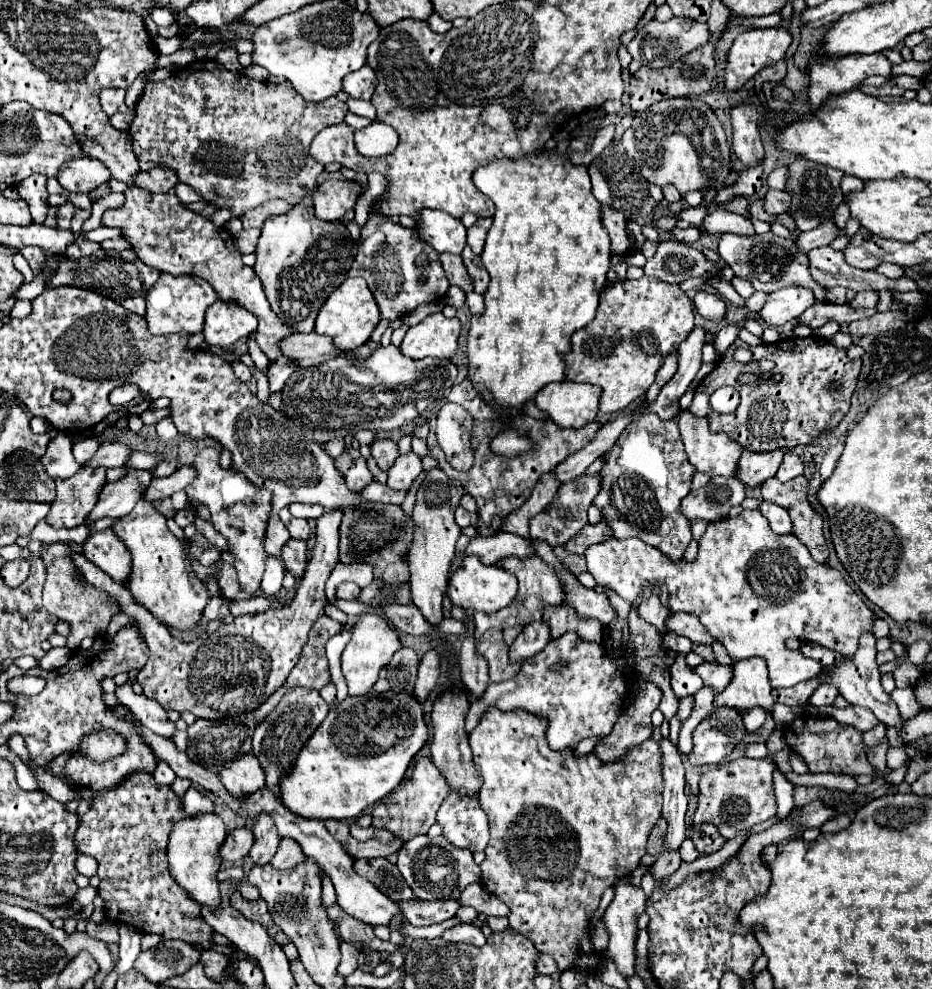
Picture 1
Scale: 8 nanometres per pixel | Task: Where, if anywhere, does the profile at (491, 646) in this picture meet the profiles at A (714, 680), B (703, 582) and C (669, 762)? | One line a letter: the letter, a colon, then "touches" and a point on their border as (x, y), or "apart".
A: apart
B: apart
C: apart

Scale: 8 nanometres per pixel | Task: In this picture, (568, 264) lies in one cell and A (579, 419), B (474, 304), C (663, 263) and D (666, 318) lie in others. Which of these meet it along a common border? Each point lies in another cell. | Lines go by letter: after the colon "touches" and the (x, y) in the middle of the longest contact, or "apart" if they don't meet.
A: touches (545, 385)
B: touches (484, 308)
C: apart
D: touches (573, 333)

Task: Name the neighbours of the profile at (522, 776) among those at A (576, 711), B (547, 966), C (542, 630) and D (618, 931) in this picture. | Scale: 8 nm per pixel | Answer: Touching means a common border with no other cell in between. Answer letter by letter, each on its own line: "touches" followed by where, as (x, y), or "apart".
A: touches (530, 713)
B: touches (553, 958)
C: apart
D: touches (618, 877)

